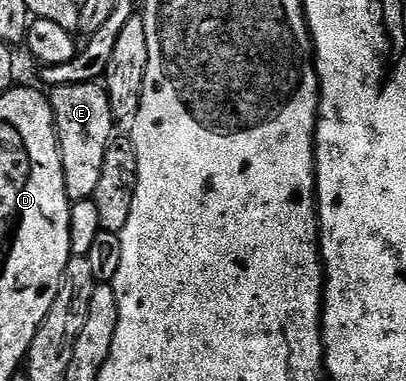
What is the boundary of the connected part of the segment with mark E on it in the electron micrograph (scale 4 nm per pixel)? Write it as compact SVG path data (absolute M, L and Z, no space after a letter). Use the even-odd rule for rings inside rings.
M99 83L57 85L50 90L49 100L59 136L67 198L73 203L92 200L97 191L97 182L101 179L101 167L105 163L105 147L109 147L117 133L117 122L106 88Z

